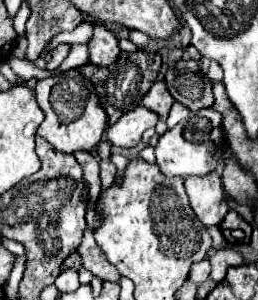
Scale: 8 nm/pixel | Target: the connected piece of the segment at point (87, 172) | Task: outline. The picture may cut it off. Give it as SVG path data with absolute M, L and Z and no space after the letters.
M79 150L79 152L73 152L75 160L81 164L83 168L83 178L87 180L89 184L89 202L95 202L99 192L101 192L101 180L99 180L99 158L93 156L91 152L87 150Z

